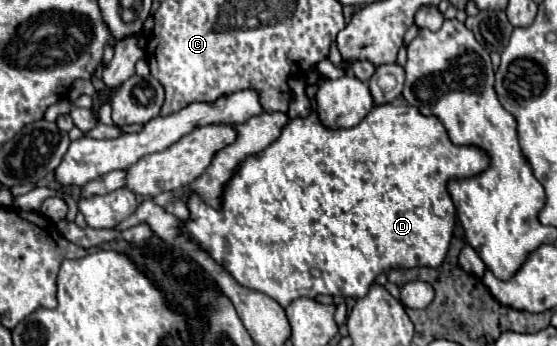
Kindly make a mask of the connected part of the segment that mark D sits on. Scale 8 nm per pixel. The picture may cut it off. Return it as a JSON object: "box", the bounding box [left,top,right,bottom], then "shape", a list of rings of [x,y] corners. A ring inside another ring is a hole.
{"box":[180,102,488,308],"shape":[[[312,102],[310,114],[308,116],[296,116],[290,118],[290,122],[282,128],[278,140],[274,140],[268,148],[264,148],[258,154],[246,156],[242,160],[242,164],[236,168],[236,172],[232,174],[232,178],[226,182],[224,190],[222,190],[222,208],[212,208],[208,206],[200,194],[190,192],[186,206],[190,210],[190,218],[182,222],[180,232],[194,242],[200,250],[204,250],[212,260],[216,260],[240,286],[250,288],[250,290],[258,290],[266,296],[270,296],[272,300],[276,300],[282,308],[286,308],[292,300],[296,298],[314,298],[316,296],[316,276],[318,276],[318,294],[330,294],[330,296],[346,296],[346,298],[362,298],[366,296],[370,284],[374,282],[374,278],[382,272],[392,268],[414,268],[414,266],[430,266],[436,268],[438,264],[442,264],[448,246],[450,246],[450,238],[452,238],[452,230],[454,230],[454,222],[456,222],[456,212],[454,212],[454,204],[452,198],[446,190],[446,182],[452,178],[468,178],[474,174],[480,174],[484,168],[488,166],[488,156],[478,150],[478,148],[468,148],[468,146],[454,146],[448,140],[448,134],[442,126],[442,122],[436,116],[422,116],[418,112],[418,108],[410,106],[410,104],[380,104],[374,106],[360,124],[356,124],[354,128],[338,128],[338,130],[328,130],[318,114],[316,114],[316,104]]]}

